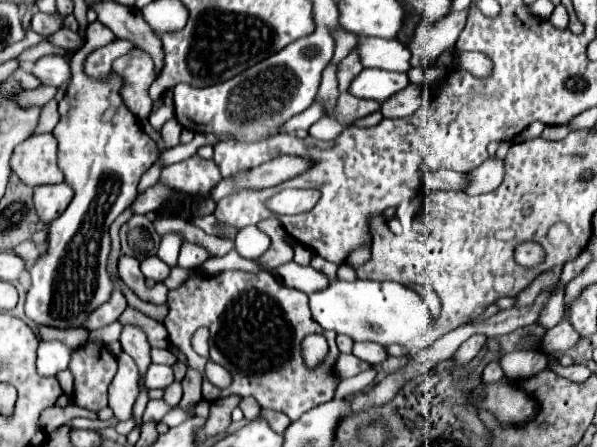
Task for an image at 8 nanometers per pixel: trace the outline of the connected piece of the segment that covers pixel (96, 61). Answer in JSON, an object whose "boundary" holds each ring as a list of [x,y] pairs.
{"boundary":[[[114,40],[112,44],[92,52],[86,62],[84,62],[84,70],[92,76],[92,78],[104,78],[112,72],[112,62],[116,58],[120,58],[122,54],[126,54],[132,48],[130,42],[124,40]]]}

